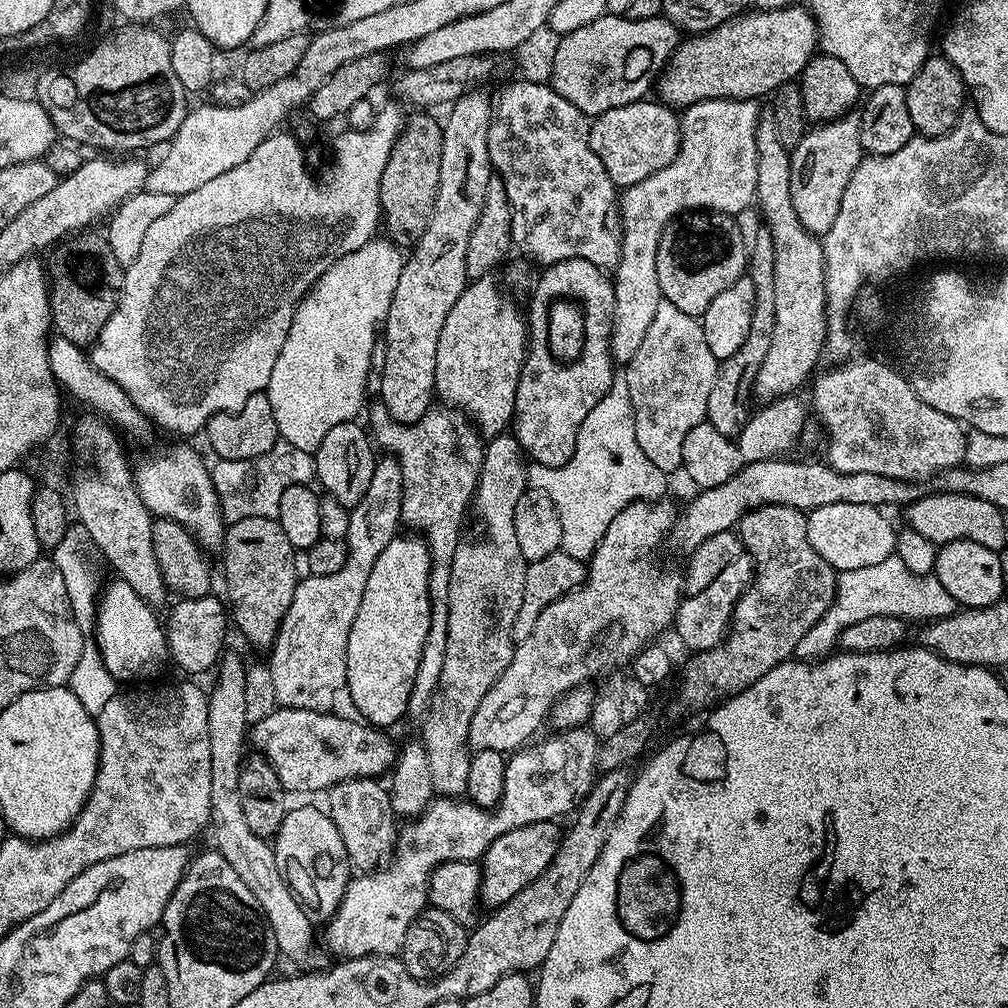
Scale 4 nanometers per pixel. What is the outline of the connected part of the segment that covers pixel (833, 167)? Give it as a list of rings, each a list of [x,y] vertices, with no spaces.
[[[847,114],[838,120],[828,120],[824,124],[809,127],[804,133],[802,142],[791,149],[788,161],[790,162],[790,202],[794,206],[794,214],[806,226],[806,230],[813,236],[820,238],[830,230],[834,224],[834,217],[838,214],[838,206],[842,206],[842,194],[846,190],[846,182],[850,182],[850,174],[858,167],[862,159],[860,147],[860,117],[856,114]]]

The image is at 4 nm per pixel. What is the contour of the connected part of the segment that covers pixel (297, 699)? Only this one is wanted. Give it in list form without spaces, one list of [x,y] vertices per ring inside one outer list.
[[[391,454],[381,455],[370,477],[370,487],[348,514],[346,564],[335,574],[305,575],[297,583],[294,598],[282,618],[276,642],[270,649],[272,657],[268,660],[268,676],[272,679],[277,705],[315,712],[335,709],[336,699],[342,696],[348,683],[346,646],[350,626],[354,626],[354,614],[358,614],[358,606],[362,606],[362,593],[370,579],[370,570],[374,570],[374,562],[378,562],[378,554],[382,554],[401,531],[401,508],[400,463]]]

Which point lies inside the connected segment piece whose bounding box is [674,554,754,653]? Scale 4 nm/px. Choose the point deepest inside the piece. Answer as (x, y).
(702, 621)

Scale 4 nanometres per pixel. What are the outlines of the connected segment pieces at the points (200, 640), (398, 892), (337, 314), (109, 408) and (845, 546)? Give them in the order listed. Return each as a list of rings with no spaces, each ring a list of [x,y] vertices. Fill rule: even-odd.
[[[209,594],[202,598],[190,598],[189,600],[180,598],[175,602],[176,605],[168,612],[168,620],[166,616],[166,635],[168,637],[168,655],[171,663],[176,663],[178,667],[184,672],[189,672],[189,677],[196,678],[199,672],[211,673],[217,667],[218,659],[222,651],[225,649],[224,645],[224,631],[230,628],[230,616],[226,611],[226,604],[223,599],[220,600],[216,594]]]
[[[591,727],[566,728],[559,734],[552,734],[549,740],[541,744],[529,743],[527,746],[511,753],[507,757],[506,782],[502,790],[499,804],[492,808],[480,808],[464,798],[436,798],[429,804],[423,814],[409,819],[408,824],[399,829],[395,849],[390,859],[383,866],[357,875],[349,879],[348,888],[344,891],[342,902],[336,908],[336,914],[327,921],[328,948],[336,958],[353,960],[359,956],[395,956],[403,949],[406,930],[425,911],[428,904],[428,879],[440,864],[448,860],[479,861],[484,851],[502,834],[510,830],[518,830],[518,826],[526,826],[539,820],[559,821],[573,811],[580,801],[587,796],[588,791],[598,776],[596,755],[600,749],[600,740],[591,732]]]
[[[374,238],[366,246],[346,254],[318,277],[314,287],[308,289],[296,308],[290,322],[290,334],[286,334],[286,342],[282,342],[282,351],[278,353],[278,362],[274,362],[266,389],[274,410],[274,422],[278,422],[280,439],[301,450],[315,453],[329,430],[347,420],[355,421],[356,415],[359,412],[361,415],[365,407],[371,351],[378,339],[378,329],[388,316],[394,289],[398,287],[398,274],[402,274],[405,262],[401,249],[391,239],[380,239]]]
[[[53,335],[48,341],[48,361],[56,381],[65,393],[77,396],[84,404],[89,404],[98,411],[109,425],[117,429],[125,428],[128,432],[140,432],[144,427],[149,427],[150,421],[140,407],[128,397],[126,390],[112,380],[108,380],[101,372],[92,366],[91,359],[86,355],[85,349],[74,342],[66,342],[66,338]]]
[[[838,502],[834,506],[818,506],[813,512],[807,513],[810,546],[814,546],[814,550],[822,554],[822,558],[826,558],[837,573],[874,566],[896,550],[898,532],[892,529],[891,522],[884,514],[881,509],[868,504]]]

